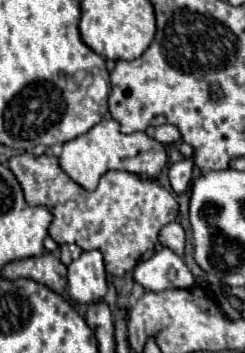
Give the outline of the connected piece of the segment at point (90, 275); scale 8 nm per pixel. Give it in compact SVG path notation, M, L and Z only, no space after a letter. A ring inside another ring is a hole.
M83 252L77 260L73 260L67 272L69 298L75 304L99 302L107 294L107 274L103 268L101 252Z

